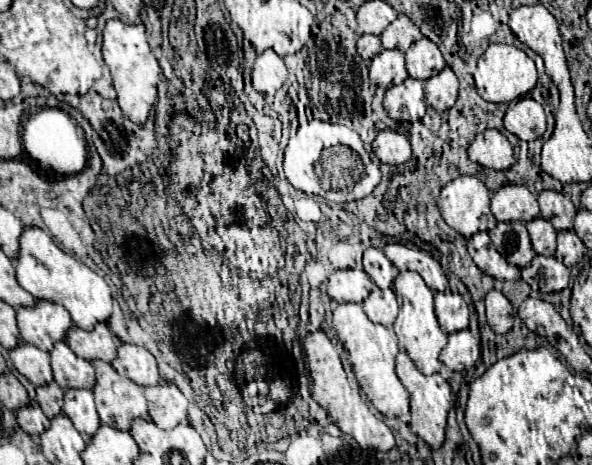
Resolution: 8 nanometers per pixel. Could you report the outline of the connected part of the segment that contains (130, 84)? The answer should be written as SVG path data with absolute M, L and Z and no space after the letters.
M110 19L104 27L104 45L102 55L106 65L110 67L114 89L118 93L118 105L124 111L124 115L134 121L136 125L144 125L150 109L157 101L157 85L160 81L160 65L156 57L152 55L144 25L126 25L120 19Z

